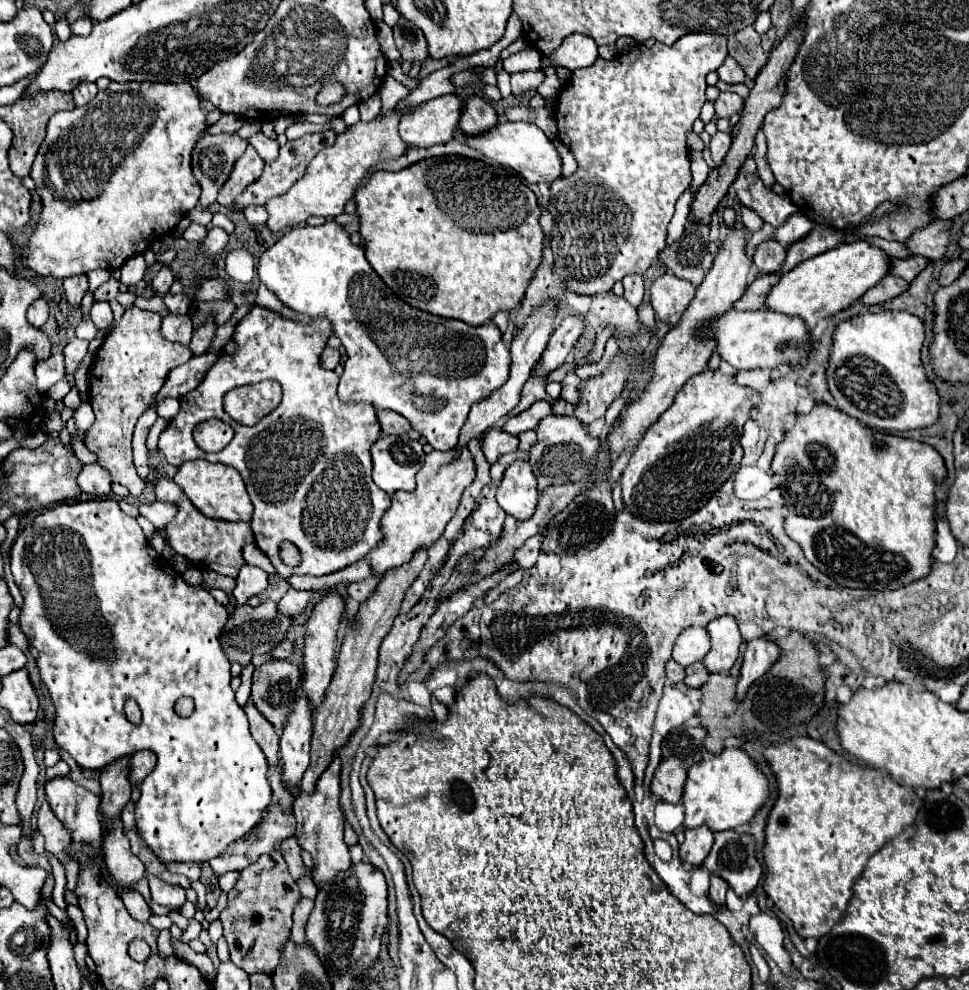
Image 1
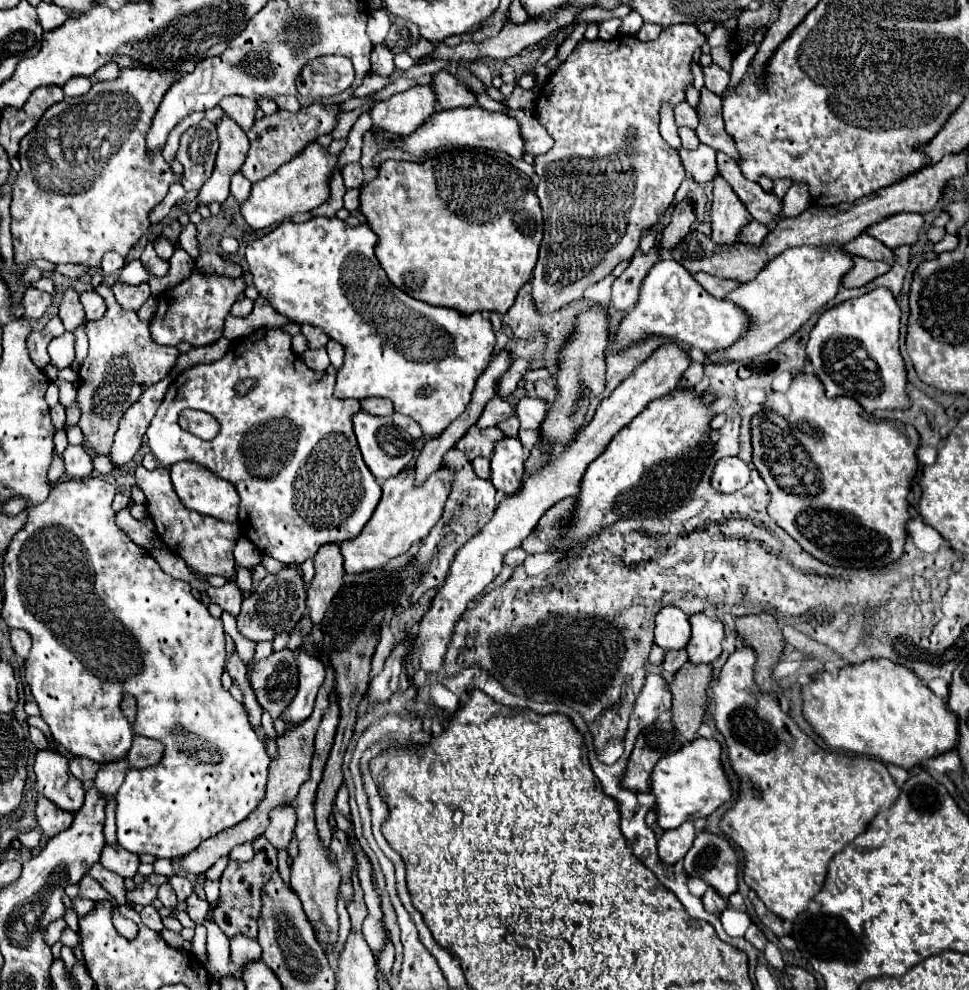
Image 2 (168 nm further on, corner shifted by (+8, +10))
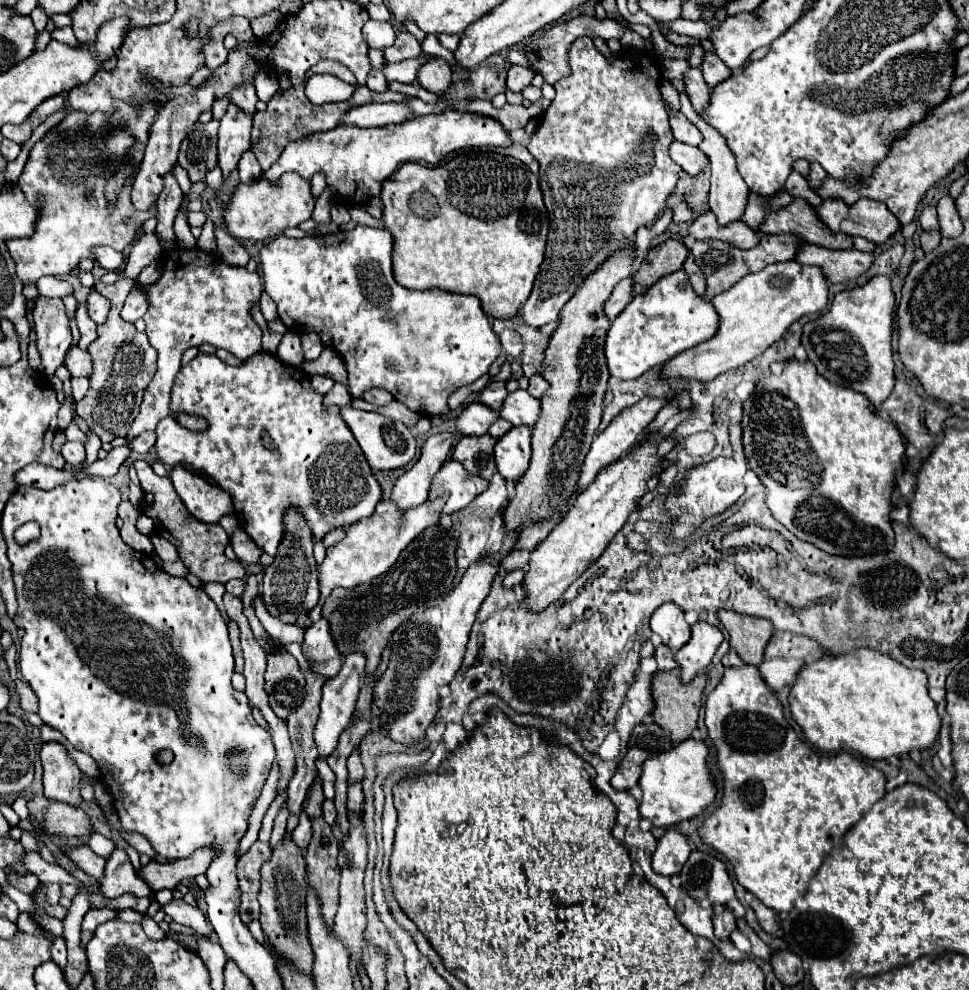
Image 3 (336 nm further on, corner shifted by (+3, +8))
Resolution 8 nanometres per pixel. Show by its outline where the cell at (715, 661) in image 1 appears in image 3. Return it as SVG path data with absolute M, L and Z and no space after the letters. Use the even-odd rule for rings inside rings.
M695 622L691 626L691 640L675 652L675 660L681 668L681 680L691 682L697 672L707 670L717 648L723 642L723 632L709 622Z

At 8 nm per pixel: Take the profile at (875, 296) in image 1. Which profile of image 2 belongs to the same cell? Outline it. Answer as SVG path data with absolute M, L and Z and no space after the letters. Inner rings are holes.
M852 256L852 262L854 262L854 266L842 278L844 288L860 288L860 286L868 284L870 280L874 280L876 276L888 272L886 262L874 262L874 260L860 258L860 256Z

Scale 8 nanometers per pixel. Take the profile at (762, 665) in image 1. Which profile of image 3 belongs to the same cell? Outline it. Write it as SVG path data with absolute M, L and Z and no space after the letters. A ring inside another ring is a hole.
M743 664L743 666L735 666L735 668L727 668L721 682L717 684L717 688L707 696L707 704L705 704L705 724L709 728L709 736L713 740L713 744L717 746L717 764L725 776L725 792L723 792L723 800L719 804L719 808L703 822L703 826L699 828L699 834L703 836L703 840L719 850L731 864L733 864L733 872L737 876L737 882L749 890L753 896L757 896L765 906L773 908L775 912L791 912L795 906L795 900L805 896L805 892L809 890L809 880L817 874L819 866L823 864L823 860L827 858L827 854L839 846L839 842L843 840L843 834L849 832L863 814L867 814L871 810L871 806L881 800L885 796L885 774L873 766L865 766L861 760L857 760L853 754L849 752L839 752L833 755L821 755L813 748L809 748L803 740L797 738L797 734L793 732L793 728L787 724L785 716L783 716L783 706L777 700L777 696L769 690L769 686L763 682L759 668Z

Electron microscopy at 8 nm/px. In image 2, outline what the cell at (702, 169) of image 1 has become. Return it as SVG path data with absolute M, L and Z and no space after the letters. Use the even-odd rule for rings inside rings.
M680 126L680 128L678 128L678 136L680 136L680 140L682 140L682 146L688 148L688 150L694 150L694 148L700 144L700 140L698 140L698 136L696 136L696 132L694 132L692 128Z

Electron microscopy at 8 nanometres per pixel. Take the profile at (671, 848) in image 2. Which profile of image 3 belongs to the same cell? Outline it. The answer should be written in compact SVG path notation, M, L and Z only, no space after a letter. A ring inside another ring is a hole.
M669 828L661 840L657 842L657 850L653 854L653 870L663 876L673 876L681 872L681 866L689 858L689 838L675 828Z

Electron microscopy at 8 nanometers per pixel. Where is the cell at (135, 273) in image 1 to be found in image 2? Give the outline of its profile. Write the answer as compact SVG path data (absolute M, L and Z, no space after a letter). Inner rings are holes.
M108 252L108 256L104 256L104 260L100 262L100 268L104 274L116 274L124 268L124 258L116 252Z

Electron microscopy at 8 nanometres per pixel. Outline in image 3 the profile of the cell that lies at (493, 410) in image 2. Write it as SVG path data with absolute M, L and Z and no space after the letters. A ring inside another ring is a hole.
M473 402L465 406L461 416L457 418L457 430L465 436L483 436L497 418L499 412L491 410L489 406L483 406L481 402Z

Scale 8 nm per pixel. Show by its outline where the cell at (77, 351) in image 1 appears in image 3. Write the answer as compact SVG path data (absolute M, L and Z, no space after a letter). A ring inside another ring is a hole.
M73 344L67 350L65 368L71 372L71 376L89 376L91 374L91 356L87 350L81 350L77 344Z

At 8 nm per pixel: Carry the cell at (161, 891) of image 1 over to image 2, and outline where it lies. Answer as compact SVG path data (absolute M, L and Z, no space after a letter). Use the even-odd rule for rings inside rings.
M162 884L162 886L160 886L160 890L158 890L158 900L160 900L166 908L176 908L176 904L178 904L176 894L174 894L174 890L172 890L170 884Z

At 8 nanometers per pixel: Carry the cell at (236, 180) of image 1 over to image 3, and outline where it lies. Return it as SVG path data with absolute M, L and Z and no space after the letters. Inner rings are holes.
M233 104L227 106L227 112L221 118L219 126L219 168L223 170L223 178L237 170L241 154L251 148L251 126L251 116L241 114L241 110L237 110Z

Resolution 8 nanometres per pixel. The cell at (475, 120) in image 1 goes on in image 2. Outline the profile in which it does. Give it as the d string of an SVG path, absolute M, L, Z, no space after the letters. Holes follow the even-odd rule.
M440 70L432 76L432 88L436 92L438 102L442 108L458 108L458 106L474 106L476 96L468 90L466 84L462 84L456 76L452 76L448 70Z

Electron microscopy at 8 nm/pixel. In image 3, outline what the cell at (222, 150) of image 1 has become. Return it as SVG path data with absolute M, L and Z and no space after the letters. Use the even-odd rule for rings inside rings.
M217 120L195 124L181 142L179 164L189 172L191 182L203 182L205 174L217 166L217 128Z

